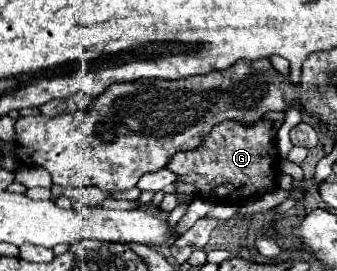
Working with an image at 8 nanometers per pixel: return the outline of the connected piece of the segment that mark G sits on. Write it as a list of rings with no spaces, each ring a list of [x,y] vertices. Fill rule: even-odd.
[[[260,118],[250,126],[232,120],[216,124],[198,148],[174,154],[166,168],[178,176],[176,194],[182,204],[192,202],[194,196],[220,204],[236,204],[268,190],[276,192],[278,162],[280,152],[274,138],[274,124],[272,120]]]

